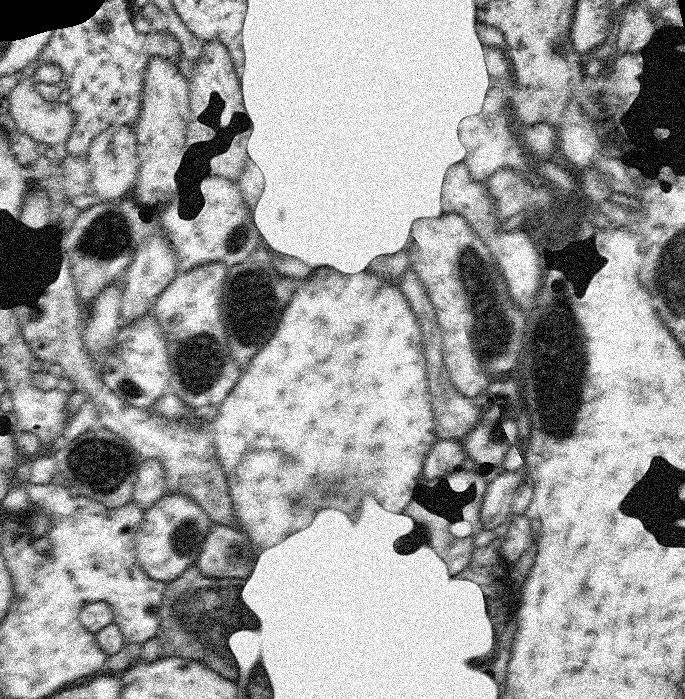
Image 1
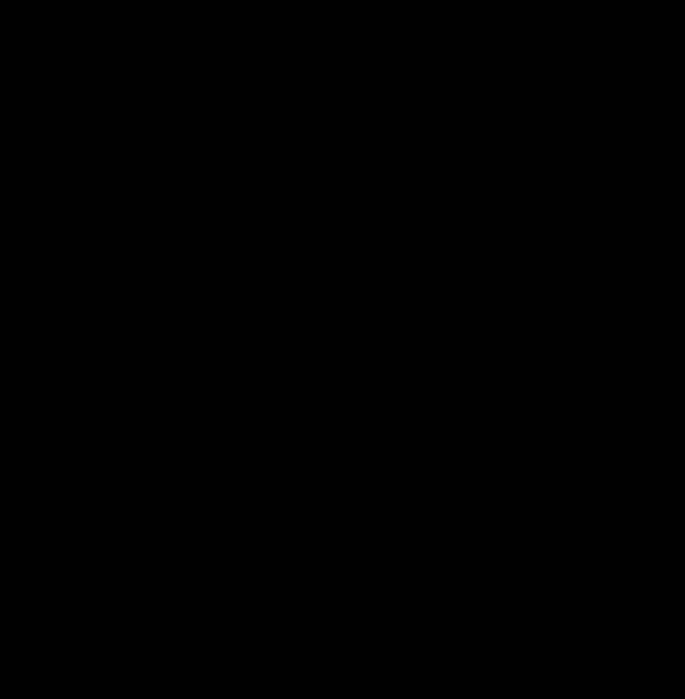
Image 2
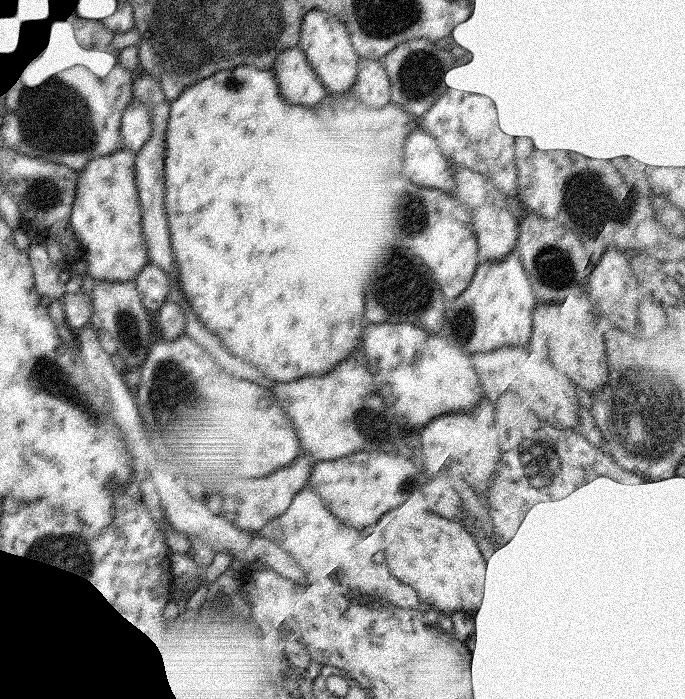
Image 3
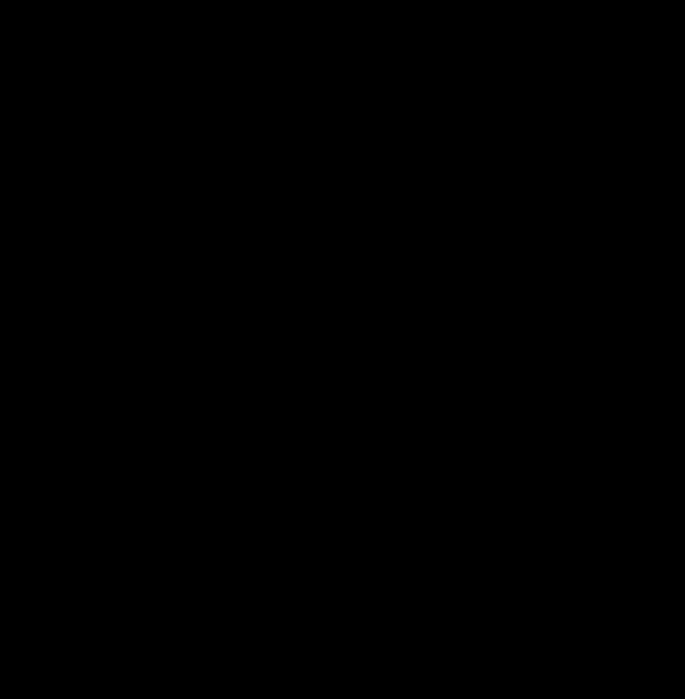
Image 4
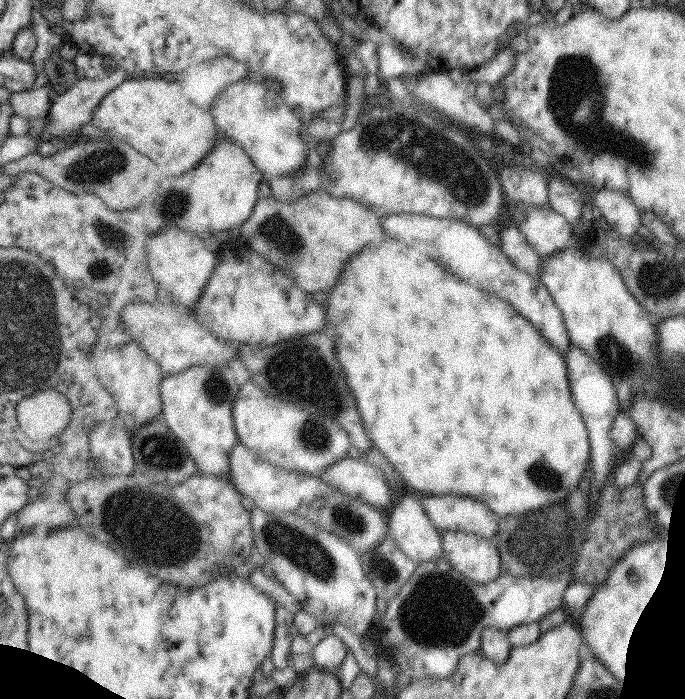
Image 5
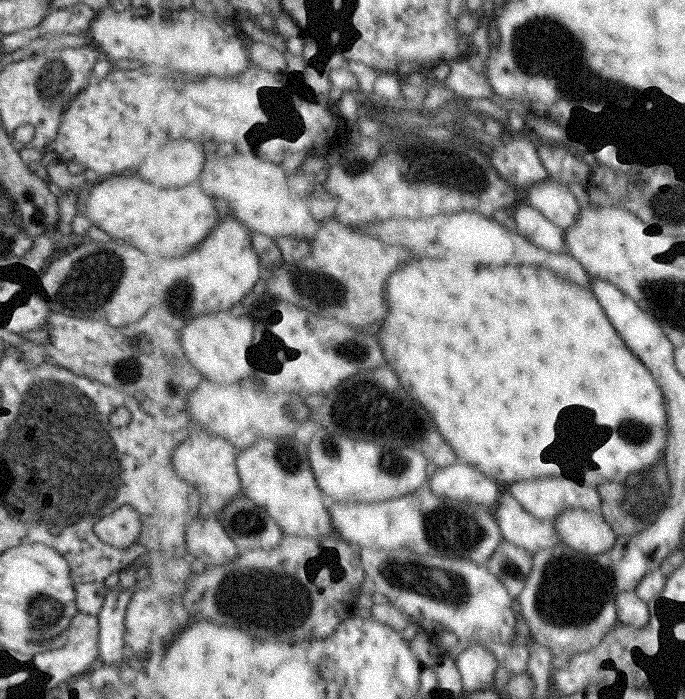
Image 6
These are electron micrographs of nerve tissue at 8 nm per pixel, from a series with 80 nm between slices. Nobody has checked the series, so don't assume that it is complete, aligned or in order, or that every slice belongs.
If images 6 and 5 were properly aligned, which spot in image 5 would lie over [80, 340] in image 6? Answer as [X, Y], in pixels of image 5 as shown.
[59, 226]

